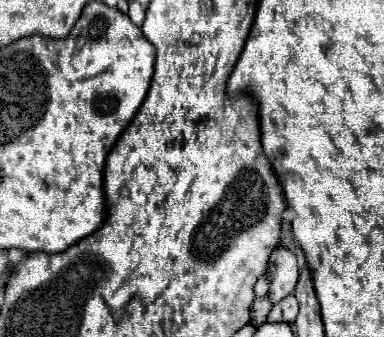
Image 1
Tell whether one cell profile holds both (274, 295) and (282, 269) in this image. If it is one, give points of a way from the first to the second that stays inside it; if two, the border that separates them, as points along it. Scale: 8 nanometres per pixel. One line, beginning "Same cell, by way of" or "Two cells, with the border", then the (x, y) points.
Same cell, by way of (277, 283)

